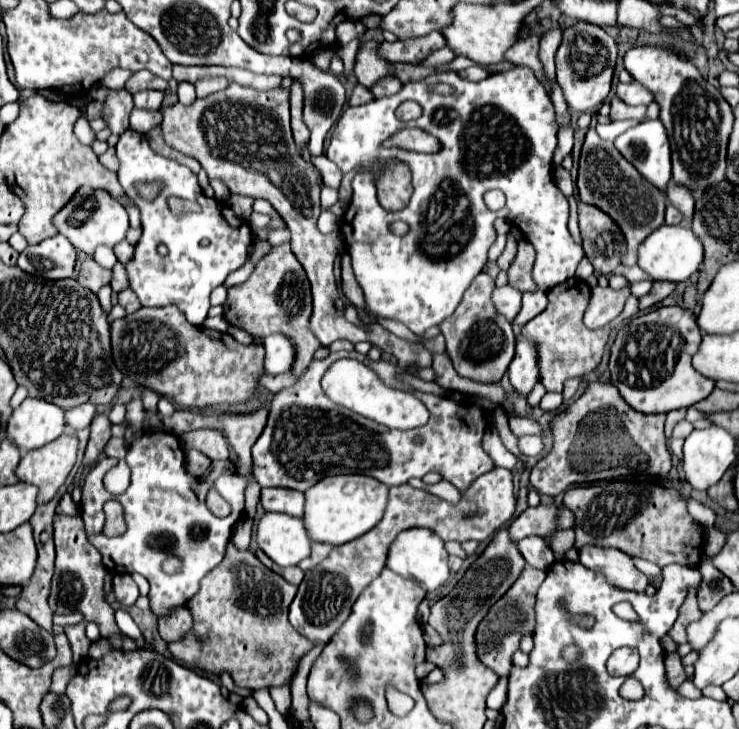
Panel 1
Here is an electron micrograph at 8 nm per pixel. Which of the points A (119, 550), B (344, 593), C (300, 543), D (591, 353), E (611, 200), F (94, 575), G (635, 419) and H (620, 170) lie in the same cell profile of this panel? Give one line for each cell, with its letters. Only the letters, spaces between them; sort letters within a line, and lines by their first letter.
A
B
C
D
E H
F
G

